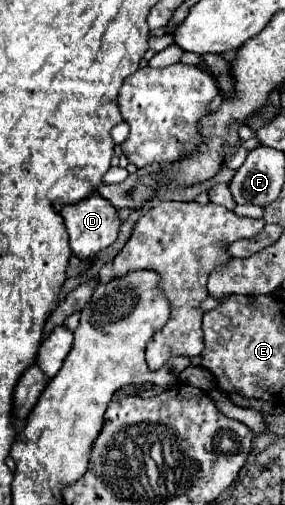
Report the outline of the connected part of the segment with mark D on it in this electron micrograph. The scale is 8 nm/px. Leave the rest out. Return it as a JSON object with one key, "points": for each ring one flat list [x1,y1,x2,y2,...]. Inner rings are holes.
{"points":[[98,193,88,195,88,199,82,199,80,203,72,203,72,205,54,205,56,211,62,215,68,235,70,235,70,247,72,253,78,259,88,259,98,255,102,249,110,247,116,237,118,237,118,227,120,227,120,219,116,215,116,209,112,207,112,203,108,203,104,197,100,197]]}

